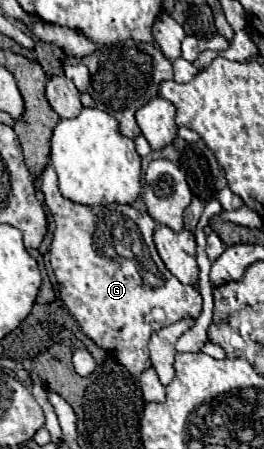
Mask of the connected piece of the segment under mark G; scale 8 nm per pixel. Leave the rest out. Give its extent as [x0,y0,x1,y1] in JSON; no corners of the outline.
[40,164,202,376]

